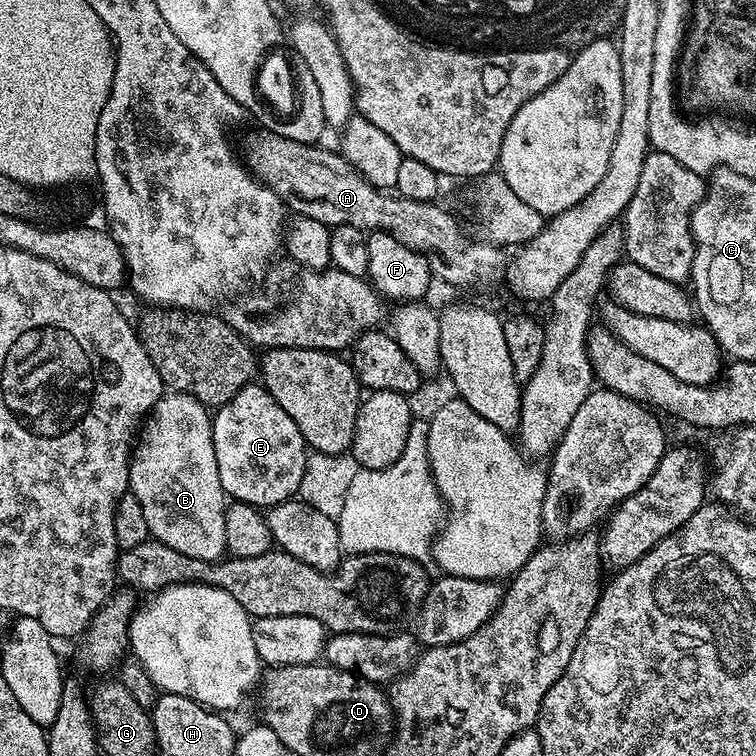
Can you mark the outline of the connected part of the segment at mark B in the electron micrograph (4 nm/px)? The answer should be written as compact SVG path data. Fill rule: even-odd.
M169 391L160 397L159 402L153 406L148 413L142 427L138 432L138 439L132 449L132 458L128 461L128 487L130 494L138 498L138 503L142 506L142 515L146 518L146 526L151 539L161 540L166 546L178 550L178 554L186 554L190 558L202 558L203 560L218 561L226 552L226 497L222 478L218 478L218 458L214 458L214 438L212 437L212 416L209 409L205 408L202 402L198 402L192 396L187 396L181 392Z

